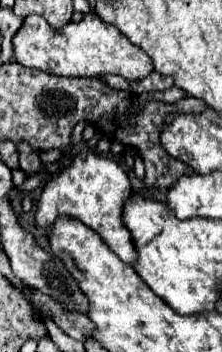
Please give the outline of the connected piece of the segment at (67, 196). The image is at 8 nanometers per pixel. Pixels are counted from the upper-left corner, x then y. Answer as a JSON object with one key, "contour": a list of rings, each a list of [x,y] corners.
{"contour":[[[90,149],[80,151],[72,157],[70,165],[60,169],[54,177],[50,177],[44,183],[42,195],[36,205],[36,223],[38,227],[44,229],[44,227],[50,227],[54,219],[58,219],[60,215],[74,217],[82,221],[86,227],[94,229],[102,237],[102,241],[124,263],[134,263],[136,249],[132,245],[132,237],[128,229],[122,223],[122,205],[124,205],[124,199],[128,197],[128,191],[132,191],[130,181],[124,169],[116,161],[100,157]]]}

